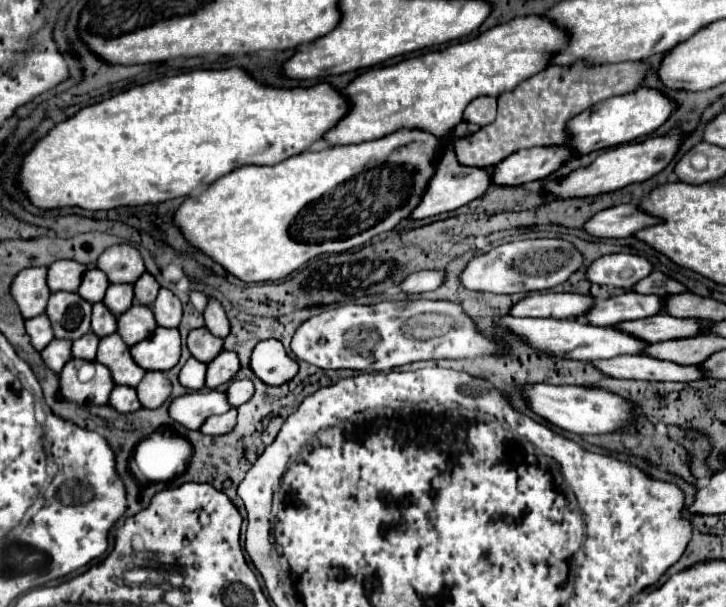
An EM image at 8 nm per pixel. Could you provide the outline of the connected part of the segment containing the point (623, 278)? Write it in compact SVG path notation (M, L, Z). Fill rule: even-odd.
M610 254L598 258L588 268L588 280L596 284L608 284L608 286L620 286L630 290L638 280L652 274L654 264L636 254Z

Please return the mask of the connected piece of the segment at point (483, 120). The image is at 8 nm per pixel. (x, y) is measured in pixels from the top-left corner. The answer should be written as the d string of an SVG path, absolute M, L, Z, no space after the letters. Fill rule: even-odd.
M488 96L476 98L464 110L464 120L478 126L492 124L494 118L496 118L496 98L488 98Z

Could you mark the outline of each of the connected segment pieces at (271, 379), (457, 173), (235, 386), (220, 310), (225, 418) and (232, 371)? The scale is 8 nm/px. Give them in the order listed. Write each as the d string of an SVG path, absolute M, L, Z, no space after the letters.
M262 340L252 352L250 368L266 384L278 386L292 380L298 372L298 362L288 356L280 340Z
M452 145L445 146L442 158L438 164L438 176L430 182L430 188L426 190L426 196L422 198L422 204L414 210L414 218L428 218L442 212L456 210L476 198L480 198L490 186L492 186L492 170L490 168L470 168L456 160Z
M236 378L228 386L228 400L230 400L230 404L234 404L234 408L244 404L252 396L254 396L254 384L250 378Z
M208 296L208 304L204 308L204 320L206 320L206 328L210 332L214 332L214 336L220 336L220 338L226 338L228 336L230 324L228 324L224 306L214 296Z
M232 408L226 414L218 414L218 416L210 416L204 424L202 424L202 432L210 434L210 436L218 436L218 434L226 434L236 426L236 410Z
M222 350L212 362L208 362L206 388L218 388L220 384L230 382L240 370L240 358L236 352Z

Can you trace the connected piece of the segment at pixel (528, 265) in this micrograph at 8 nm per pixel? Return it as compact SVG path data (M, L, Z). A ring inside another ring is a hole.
M536 238L502 244L484 256L474 258L462 272L462 284L470 290L512 294L530 290L548 290L564 284L582 266L582 252L562 238Z

